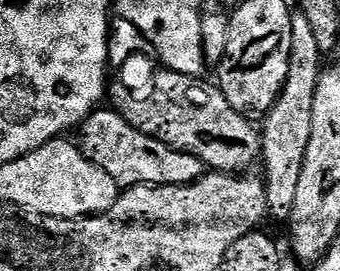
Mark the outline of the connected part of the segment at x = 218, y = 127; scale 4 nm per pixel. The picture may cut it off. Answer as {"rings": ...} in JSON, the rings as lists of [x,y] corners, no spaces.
{"rings":[[[166,67],[159,68],[150,81],[142,80],[132,86],[115,83],[107,89],[112,108],[143,135],[159,139],[173,148],[195,155],[210,170],[219,173],[236,174],[245,171],[253,160],[258,160],[262,152],[262,138],[244,112],[231,107],[221,88],[216,84],[208,85],[200,76],[180,74]]]}

